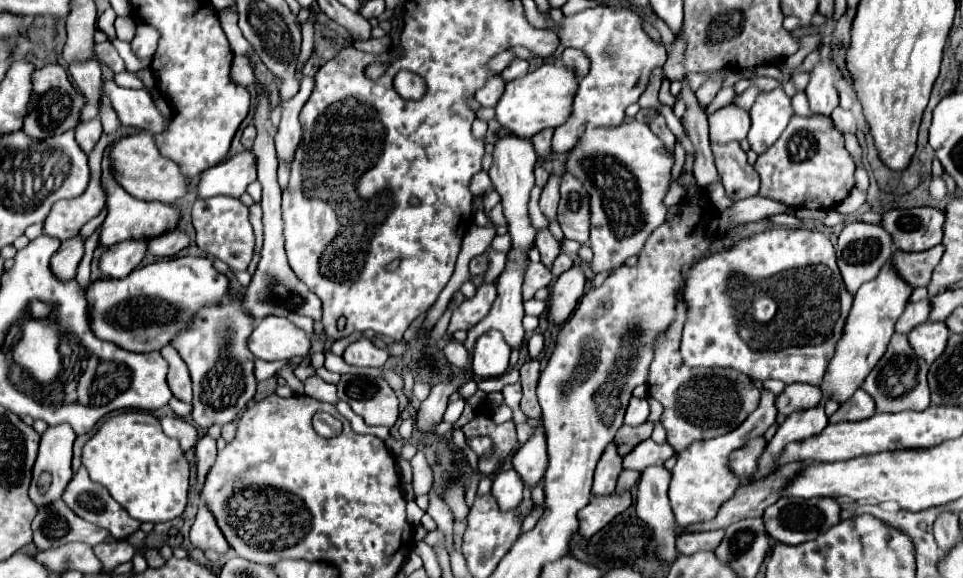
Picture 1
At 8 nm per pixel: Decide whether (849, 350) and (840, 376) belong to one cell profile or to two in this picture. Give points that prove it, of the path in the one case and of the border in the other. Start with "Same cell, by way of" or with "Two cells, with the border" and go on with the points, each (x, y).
Same cell, by way of (841, 363)

